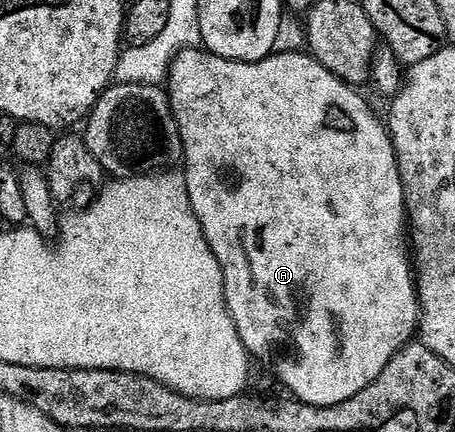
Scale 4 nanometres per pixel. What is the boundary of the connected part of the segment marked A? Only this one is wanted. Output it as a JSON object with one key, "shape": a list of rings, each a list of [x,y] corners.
{"shape":[[[204,48],[183,50],[173,59],[169,69],[167,93],[185,145],[183,173],[189,199],[207,244],[221,265],[225,277],[225,299],[245,349],[254,359],[273,358],[278,354],[277,374],[298,402],[307,406],[334,406],[351,400],[351,396],[370,386],[383,368],[387,368],[389,361],[409,345],[418,333],[421,321],[415,270],[407,245],[405,189],[386,123],[373,115],[360,89],[327,72],[327,68],[323,68],[323,64],[308,52],[274,52],[261,62],[233,62]]]}

